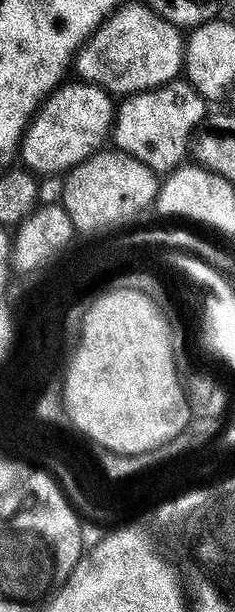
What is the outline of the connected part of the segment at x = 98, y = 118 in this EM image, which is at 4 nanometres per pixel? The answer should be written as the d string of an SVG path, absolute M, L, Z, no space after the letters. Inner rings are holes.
M85 82L77 83L74 86L57 89L48 98L50 100L43 108L42 114L40 116L38 114L33 119L23 137L20 155L22 154L22 158L27 164L25 164L25 167L33 173L39 174L38 172L40 172L46 174L42 176L56 176L54 174L58 172L62 174L71 171L82 161L88 160L89 157L95 155L103 145L101 144L102 138L106 137L107 139L113 129L116 119L116 108L115 105L112 106L113 97L99 86Z

